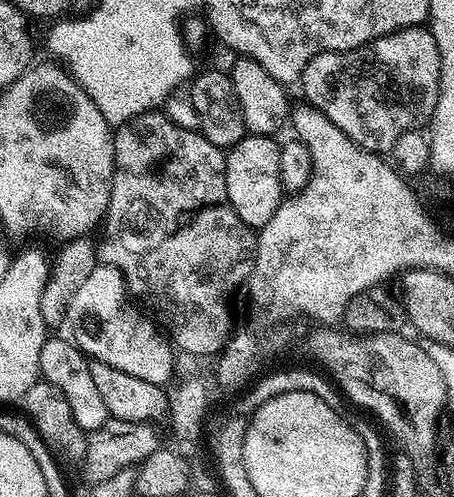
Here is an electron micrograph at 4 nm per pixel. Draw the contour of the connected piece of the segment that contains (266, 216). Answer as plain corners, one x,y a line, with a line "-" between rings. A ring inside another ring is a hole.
245,135
243,140
227,149
226,162
226,194
228,205
251,228
261,229
274,218
282,199
282,189
278,178
278,154
280,144
270,136

